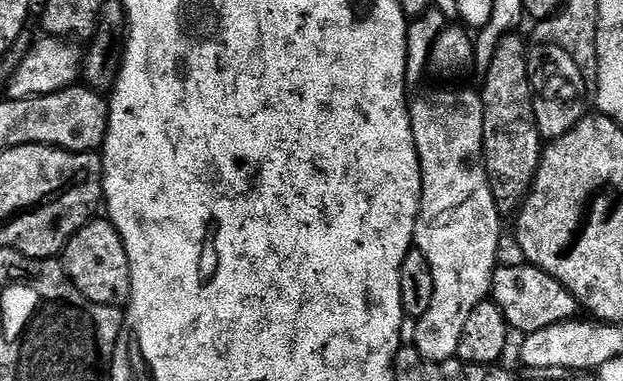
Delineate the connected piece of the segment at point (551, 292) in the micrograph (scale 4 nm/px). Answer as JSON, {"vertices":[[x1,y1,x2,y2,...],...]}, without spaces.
{"vertices":[[517,263,510,264,507,268,495,268,492,285,492,299,500,306,504,318,515,333,529,334,536,330,544,330,548,326,562,324,565,320,575,319,579,315,578,300,559,280,552,278,535,264]]}

